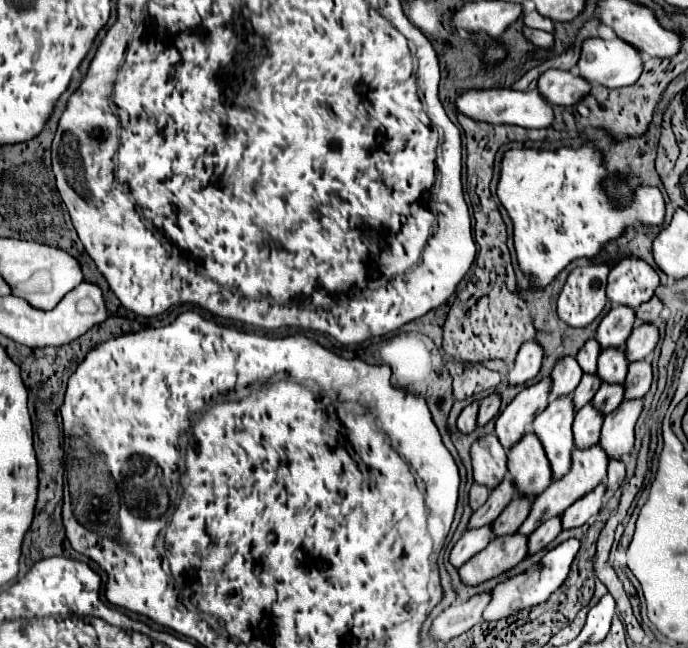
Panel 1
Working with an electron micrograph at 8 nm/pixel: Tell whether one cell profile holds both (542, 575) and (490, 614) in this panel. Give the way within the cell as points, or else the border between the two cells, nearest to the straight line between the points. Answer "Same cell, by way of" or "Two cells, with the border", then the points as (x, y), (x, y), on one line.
Same cell, by way of (541, 586), (511, 585)

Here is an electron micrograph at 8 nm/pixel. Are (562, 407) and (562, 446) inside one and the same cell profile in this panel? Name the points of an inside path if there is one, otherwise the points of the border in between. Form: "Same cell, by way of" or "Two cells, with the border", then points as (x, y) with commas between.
Same cell, by way of (566, 421)

